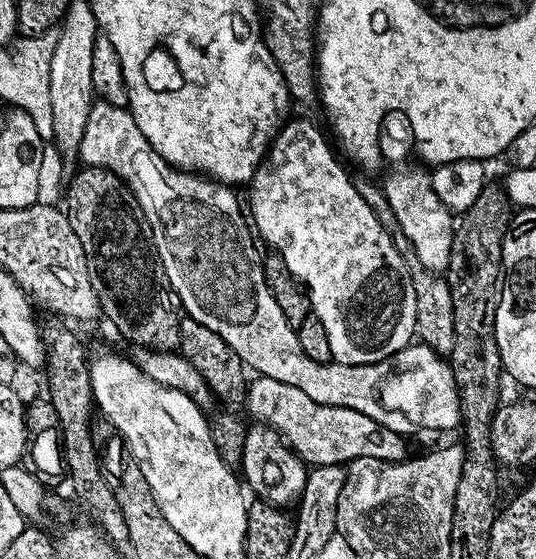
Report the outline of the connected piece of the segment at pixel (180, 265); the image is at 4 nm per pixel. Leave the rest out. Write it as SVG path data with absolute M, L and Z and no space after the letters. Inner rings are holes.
M102 99L96 100L92 104L83 143L77 153L87 160L85 162L88 166L102 165L104 169L116 173L131 188L137 203L141 203L145 211L145 219L149 219L149 227L155 236L155 246L161 255L165 275L182 312L197 323L209 327L209 331L217 331L217 335L221 335L221 339L225 339L225 343L229 343L229 347L233 347L237 355L241 355L248 370L256 369L254 372L260 377L289 383L289 387L305 391L309 399L322 405L361 411L361 415L369 415L369 419L389 427L389 431L394 433L410 435L418 429L451 429L460 424L459 388L455 385L453 371L450 364L427 345L406 345L392 357L387 357L375 365L322 365L309 359L309 355L301 351L296 326L290 325L285 319L281 307L277 307L277 299L267 286L263 274L263 257L255 246L256 238L245 216L244 206L242 209L235 198L236 190L221 181L212 181L206 175L188 173L169 164L165 158L157 155L149 139L141 135L141 127L137 127L130 111L113 107Z

